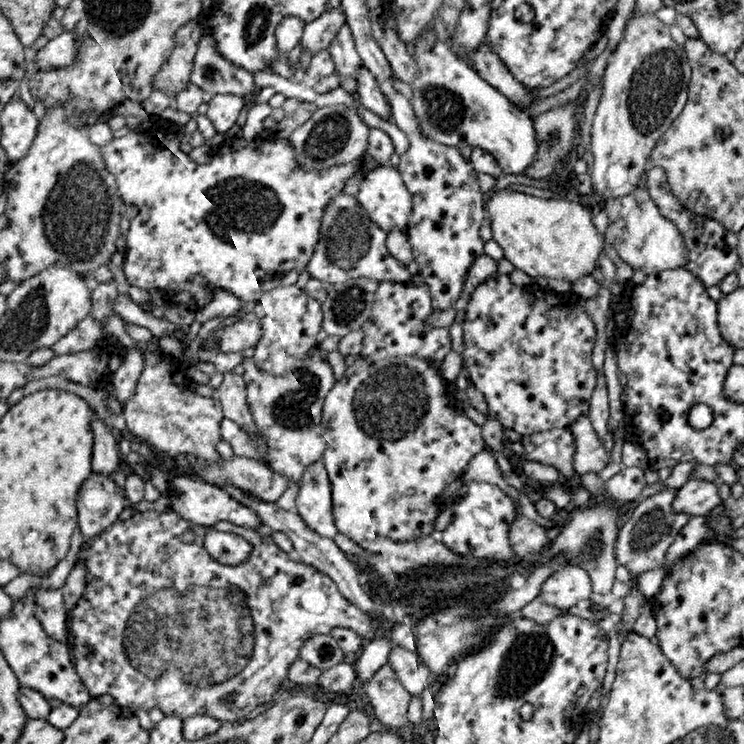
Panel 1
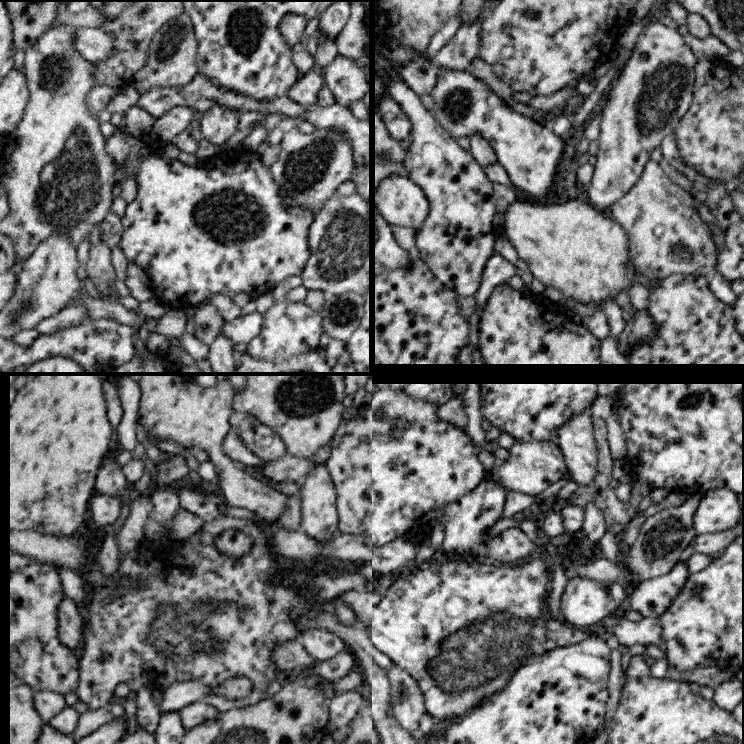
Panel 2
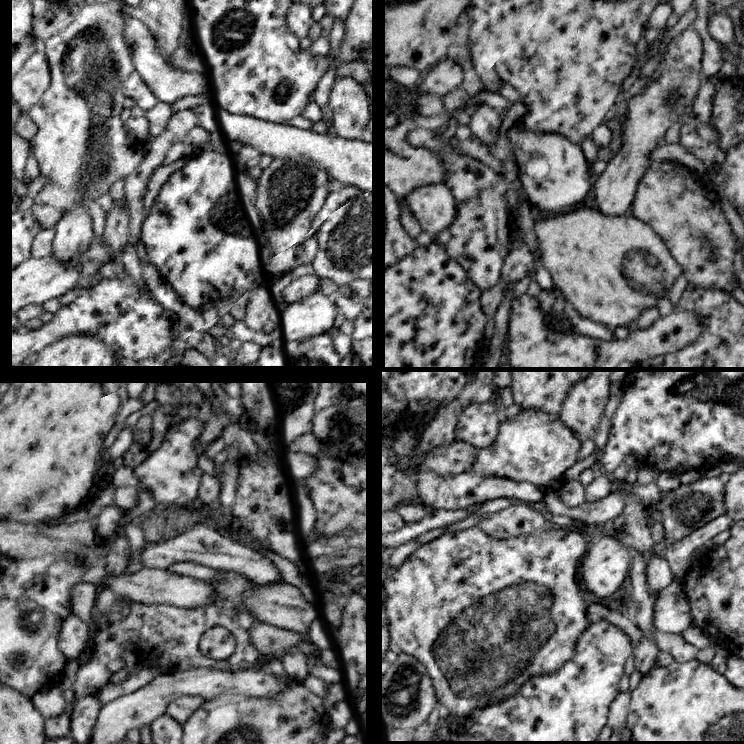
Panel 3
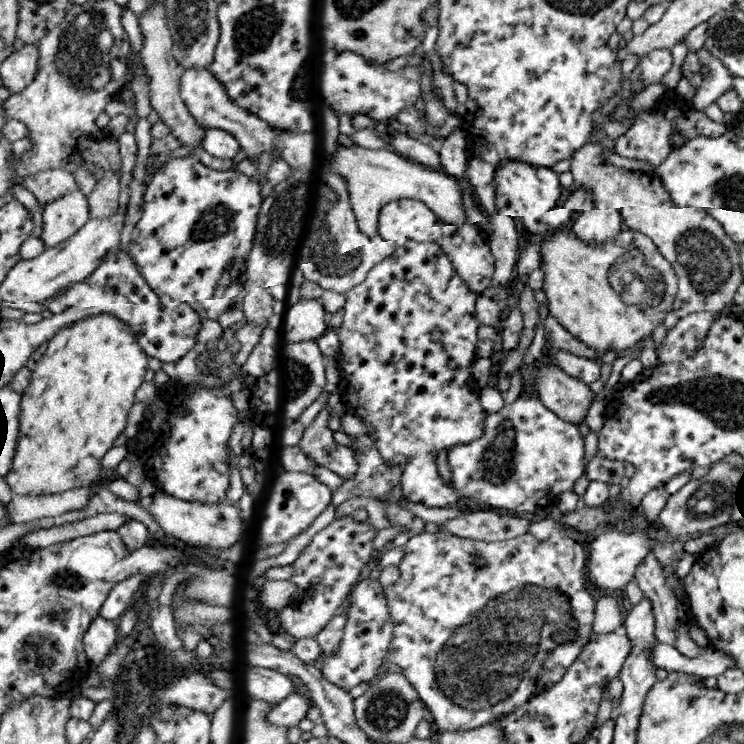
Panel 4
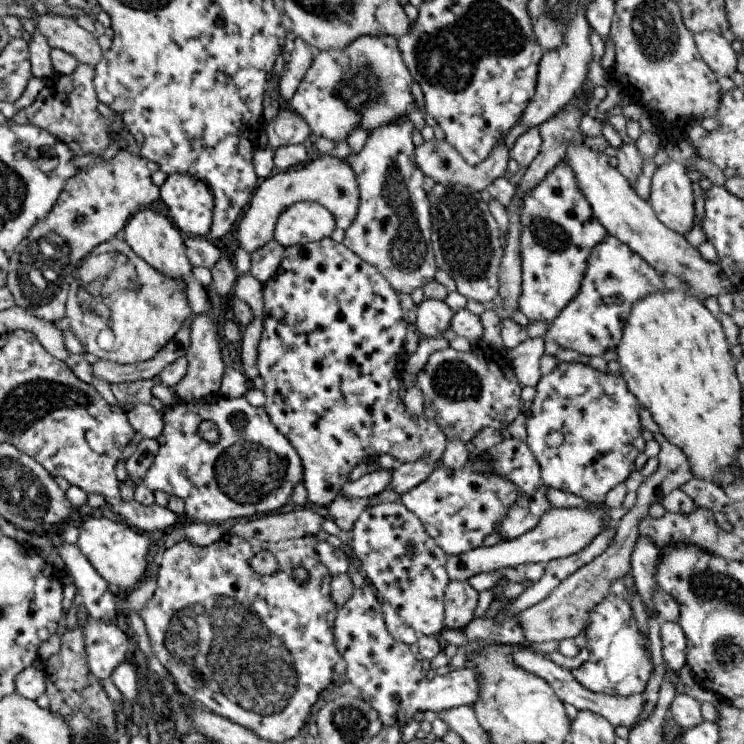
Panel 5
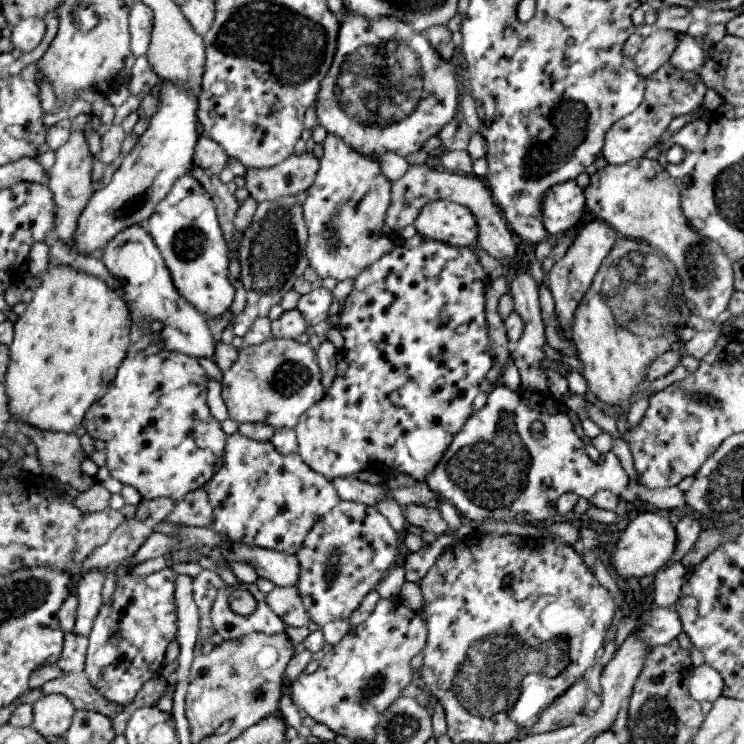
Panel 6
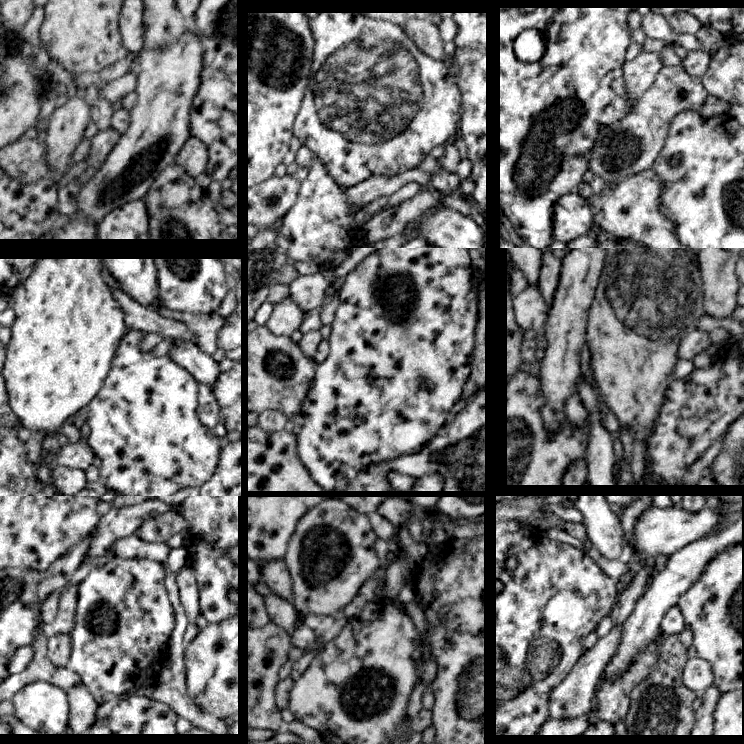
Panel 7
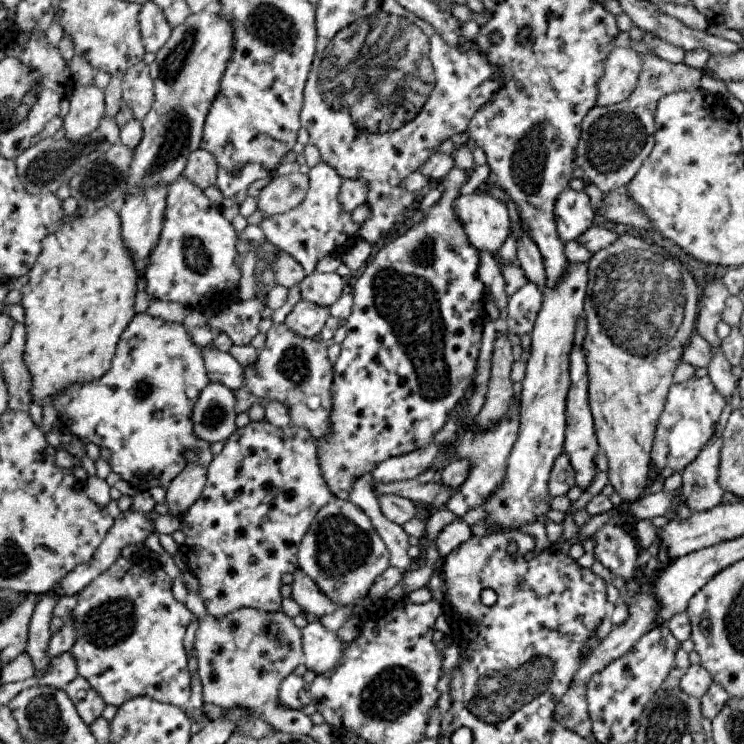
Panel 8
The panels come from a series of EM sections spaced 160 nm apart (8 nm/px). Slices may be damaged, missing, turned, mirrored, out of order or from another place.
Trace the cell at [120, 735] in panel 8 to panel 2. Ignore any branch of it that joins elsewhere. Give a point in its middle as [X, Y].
[170, 733]

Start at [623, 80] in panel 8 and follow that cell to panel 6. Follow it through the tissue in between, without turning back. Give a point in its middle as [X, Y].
[657, 49]

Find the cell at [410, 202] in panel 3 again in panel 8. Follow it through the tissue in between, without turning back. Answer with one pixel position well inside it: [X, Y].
[488, 223]

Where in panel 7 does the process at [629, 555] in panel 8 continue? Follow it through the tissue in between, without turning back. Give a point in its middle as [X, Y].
[605, 529]

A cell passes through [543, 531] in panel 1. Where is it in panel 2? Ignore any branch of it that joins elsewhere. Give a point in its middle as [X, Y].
[512, 546]

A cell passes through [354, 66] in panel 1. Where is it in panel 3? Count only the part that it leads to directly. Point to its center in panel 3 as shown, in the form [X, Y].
[349, 99]

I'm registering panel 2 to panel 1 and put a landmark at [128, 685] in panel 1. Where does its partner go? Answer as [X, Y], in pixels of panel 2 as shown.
[133, 679]

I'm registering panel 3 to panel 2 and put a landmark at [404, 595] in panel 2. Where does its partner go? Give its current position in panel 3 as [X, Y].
[410, 577]

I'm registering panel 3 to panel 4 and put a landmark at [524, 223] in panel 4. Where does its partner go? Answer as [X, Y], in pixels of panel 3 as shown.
[538, 214]

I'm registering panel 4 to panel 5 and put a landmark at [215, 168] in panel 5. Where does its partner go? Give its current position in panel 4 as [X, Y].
[506, 168]

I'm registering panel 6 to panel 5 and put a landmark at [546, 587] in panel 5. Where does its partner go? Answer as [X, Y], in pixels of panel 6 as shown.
[197, 587]

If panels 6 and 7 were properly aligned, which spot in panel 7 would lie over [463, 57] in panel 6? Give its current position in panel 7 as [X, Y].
[452, 70]

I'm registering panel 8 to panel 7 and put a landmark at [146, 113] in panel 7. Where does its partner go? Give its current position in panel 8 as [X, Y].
[158, 122]

